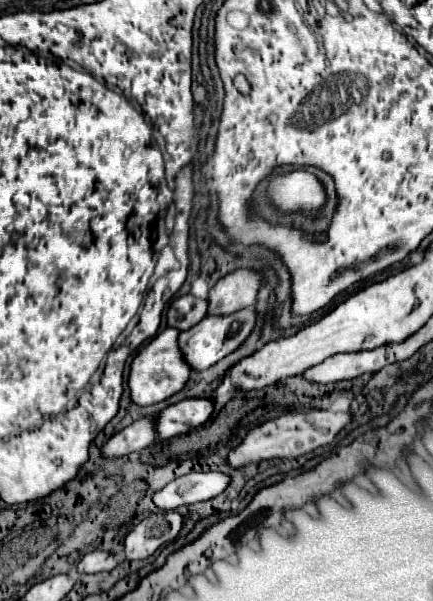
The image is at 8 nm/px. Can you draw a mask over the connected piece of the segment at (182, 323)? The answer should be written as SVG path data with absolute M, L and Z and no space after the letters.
M183 295L171 305L167 313L167 325L179 331L185 331L197 325L197 321L205 317L207 317L207 301L193 297L193 295Z

